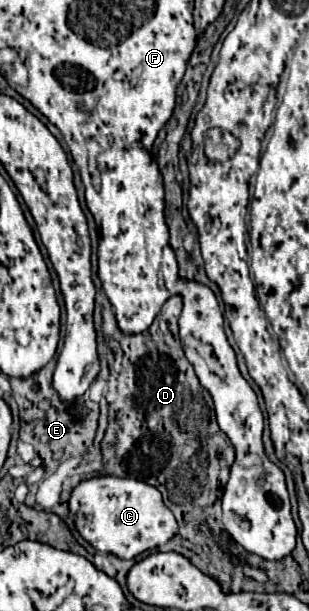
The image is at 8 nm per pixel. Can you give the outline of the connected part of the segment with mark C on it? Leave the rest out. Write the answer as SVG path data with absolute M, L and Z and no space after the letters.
M97 476L79 482L71 492L69 512L73 514L77 532L93 548L125 560L165 544L177 532L175 516L163 504L161 492L155 486L135 478Z

